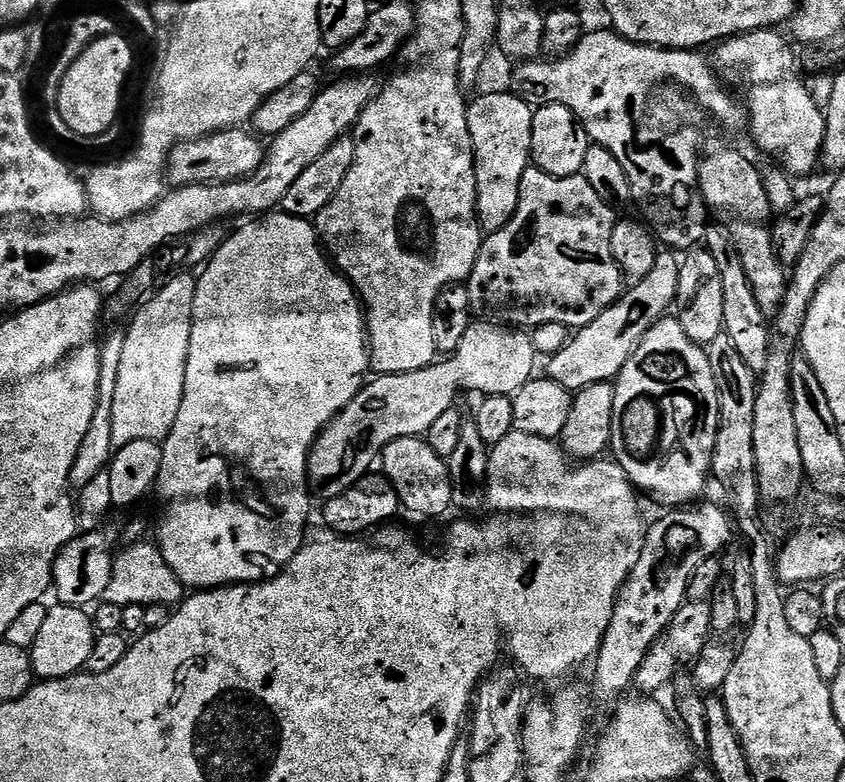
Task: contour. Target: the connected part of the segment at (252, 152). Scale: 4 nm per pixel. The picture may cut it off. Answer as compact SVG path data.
M243 127L224 128L221 132L211 132L209 136L203 136L197 140L183 140L172 149L170 157L170 176L175 180L174 184L226 184L229 180L242 180L246 176L252 176L260 169L266 155L266 144L259 135Z

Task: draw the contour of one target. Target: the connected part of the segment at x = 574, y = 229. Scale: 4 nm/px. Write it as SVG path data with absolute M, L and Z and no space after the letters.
M530 166L526 174L522 174L520 201L514 218L510 218L502 230L489 232L483 237L474 270L466 281L473 313L485 312L488 315L485 317L499 318L524 330L550 322L579 330L594 322L602 310L620 299L626 284L611 250L611 235L618 219L617 213L612 212L615 212L613 205L600 197L583 174L551 176Z

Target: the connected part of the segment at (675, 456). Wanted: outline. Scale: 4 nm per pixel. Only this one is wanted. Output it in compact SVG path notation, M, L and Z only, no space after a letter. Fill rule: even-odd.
M679 319L659 320L634 350L630 362L614 381L614 422L612 423L611 455L620 464L633 488L649 492L664 506L688 506L704 492L710 481L713 456L720 429L718 382L707 351L692 340Z

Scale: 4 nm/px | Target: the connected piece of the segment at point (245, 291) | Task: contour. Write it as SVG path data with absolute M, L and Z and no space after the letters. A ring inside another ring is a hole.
M273 210L244 223L248 222L233 236L232 233L225 235L222 246L199 273L194 294L190 354L186 362L182 406L178 406L178 418L174 418L170 434L162 441L160 472L154 487L157 493L160 491L160 500L164 503L158 547L170 570L178 574L188 590L227 588L230 584L255 584L277 576L281 568L289 564L296 551L305 543L308 516L314 509L314 503L308 497L308 456L320 432L350 405L366 383L364 375L370 372L370 333L366 323L366 309L356 292L356 285L330 259L315 223L302 216L291 216L283 210Z

